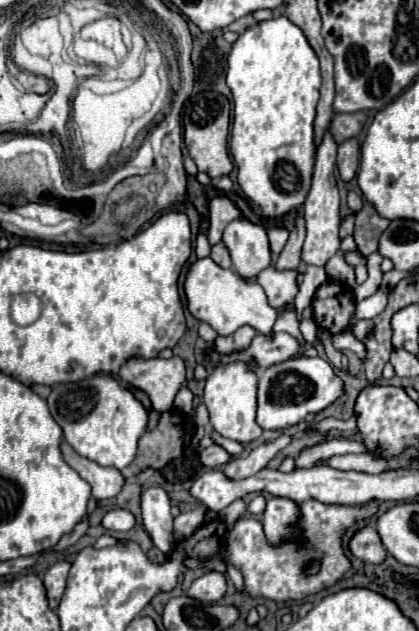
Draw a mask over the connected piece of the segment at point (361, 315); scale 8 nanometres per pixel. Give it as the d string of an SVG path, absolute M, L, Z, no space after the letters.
M380 288L374 296L358 302L356 304L356 310L354 310L354 320L350 320L348 330L352 330L358 320L368 320L368 318L378 316L386 308L386 300L388 300L388 292L384 288Z

